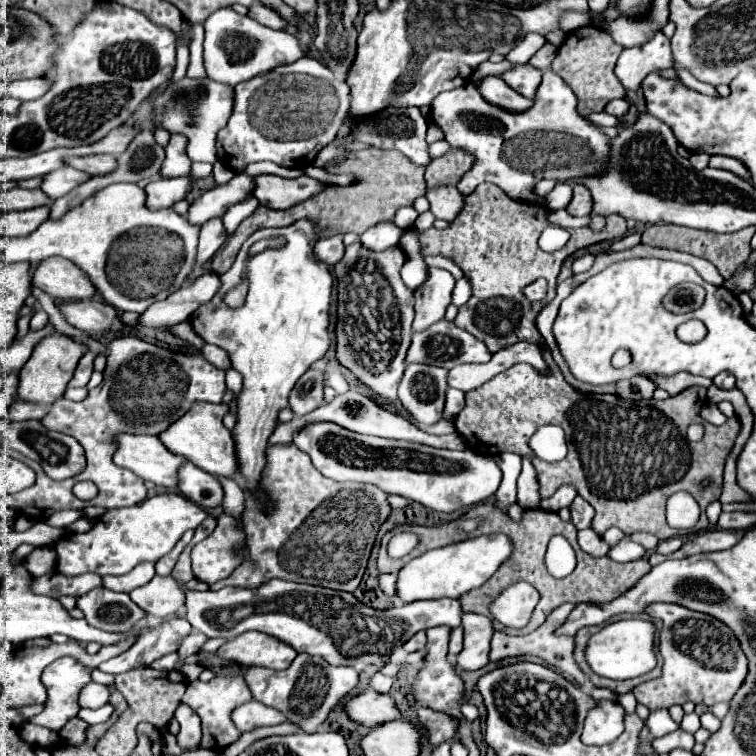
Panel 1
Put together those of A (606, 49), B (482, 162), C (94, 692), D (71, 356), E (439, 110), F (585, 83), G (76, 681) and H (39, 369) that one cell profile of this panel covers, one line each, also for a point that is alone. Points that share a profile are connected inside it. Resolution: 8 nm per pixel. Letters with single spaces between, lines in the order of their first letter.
A F
B E
C
D H
G

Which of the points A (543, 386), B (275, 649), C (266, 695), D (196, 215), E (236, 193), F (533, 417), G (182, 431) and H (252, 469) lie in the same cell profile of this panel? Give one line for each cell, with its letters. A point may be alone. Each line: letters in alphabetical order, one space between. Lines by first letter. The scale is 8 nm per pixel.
A F
B
C
D E
G
H

